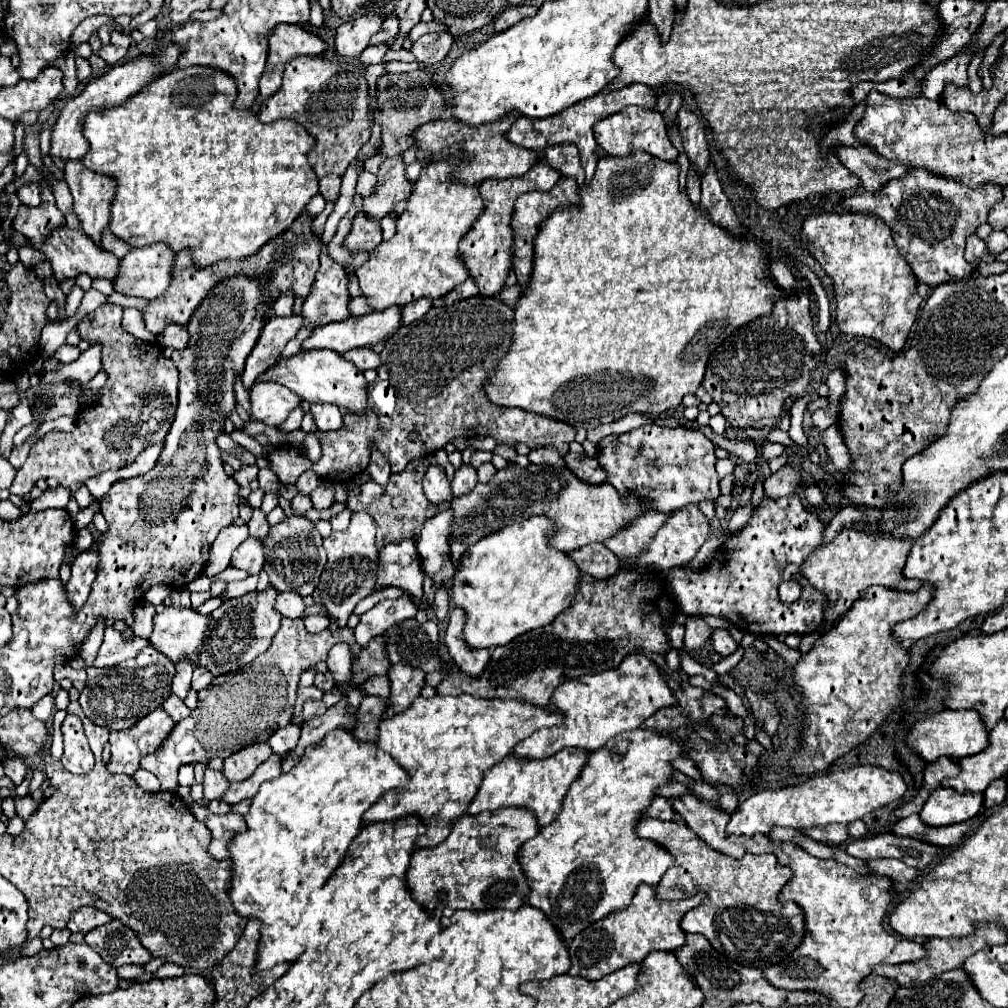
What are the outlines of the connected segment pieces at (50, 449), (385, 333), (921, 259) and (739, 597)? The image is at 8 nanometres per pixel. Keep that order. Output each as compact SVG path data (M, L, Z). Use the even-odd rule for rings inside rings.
M103 304L79 322L77 330L81 332L81 338L87 338L91 344L103 344L101 360L109 380L101 388L101 400L85 406L77 414L77 426L71 432L47 432L43 440L31 446L25 464L17 472L15 484L9 488L11 494L25 496L39 478L57 478L73 496L87 478L107 470L121 470L135 462L137 454L149 444L163 442L177 412L177 368L163 356L159 344L141 342L129 334L123 328L121 318L121 306Z
M389 306L383 312L371 312L365 316L351 316L341 322L325 324L313 330L313 334L303 342L303 350L311 348L333 348L335 352L343 354L347 350L353 350L357 346L375 346L383 340L387 340L391 334L395 334L403 324L403 306Z
M917 168L915 172L911 172L903 178L883 184L883 188L879 188L877 192L861 192L859 196L841 198L837 202L837 206L841 206L845 212L873 214L873 216L881 218L887 226L891 226L893 236L895 236L903 256L911 264L917 280L925 282L929 286L937 286L937 284L951 282L951 280L963 280L973 274L973 266L963 256L965 242L971 234L977 232L977 228L981 224L987 222L989 210L1001 200L1003 200L1003 186L999 186L999 184L979 184L977 188L969 188L967 184L963 184L959 180L951 180L947 176L937 176L929 170Z
M797 494L785 498L763 498L743 530L731 534L715 556L699 566L677 566L669 570L669 588L685 616L721 616L751 634L813 634L827 610L827 596L817 592L801 574L805 558L823 542L823 522L809 512ZM783 580L799 580L803 594L793 604L779 600L777 588Z

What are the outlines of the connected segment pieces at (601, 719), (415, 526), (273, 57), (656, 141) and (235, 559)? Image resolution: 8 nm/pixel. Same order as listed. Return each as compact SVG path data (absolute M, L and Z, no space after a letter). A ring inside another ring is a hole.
M635 654L627 656L627 660L623 660L623 664L615 670L607 670L601 674L587 674L563 682L551 696L549 704L553 704L565 714L563 726L543 728L531 734L527 740L515 746L513 754L523 758L547 758L567 746L579 746L593 752L619 732L639 728L657 710L665 706L675 706L677 700L673 696L671 686L667 684L665 672L647 656Z
M417 458L407 464L407 468L401 474L391 474L387 486L375 486L375 482L365 482L359 486L359 492L349 492L347 506L351 512L367 512L377 522L377 548L381 550L389 542L399 542L405 538L419 538L419 532L427 518L437 514L437 506L429 502L421 488L423 472L427 470L427 462L423 458Z
M279 24L269 38L269 56L265 72L259 80L261 98L269 98L281 86L283 70L295 56L317 56L325 52L327 44L321 36L307 32L297 24Z
M632 105L631 108L623 108L623 112L611 114L595 124L595 138L597 144L609 154L609 156L627 156L631 148L645 150L661 160L675 160L677 158L677 148L671 144L667 136L667 128L663 122L663 116L657 110L641 108Z
M249 536L245 542L241 542L231 556L231 564L235 568L247 570L249 574L259 574L263 570L263 562L265 562L263 540L255 536Z

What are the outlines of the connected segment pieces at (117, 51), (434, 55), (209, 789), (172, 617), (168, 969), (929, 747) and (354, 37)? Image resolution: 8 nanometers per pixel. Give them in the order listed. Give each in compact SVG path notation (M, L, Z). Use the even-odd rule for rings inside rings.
M113 44L103 46L101 52L99 52L99 56L101 56L107 64L117 64L117 62L121 62L121 60L125 58L125 54L127 54L125 48L121 48L121 46L113 46Z
M447 30L441 32L441 34L439 32L431 32L431 34L421 36L417 42L413 42L411 52L415 54L415 58L419 62L437 64L449 54L451 46L453 46L453 36Z
M207 768L202 785L206 799L209 801L220 800L229 787L229 780L223 776L223 772Z
M171 606L155 614L149 642L173 664L179 660L189 660L193 666L199 666L199 650L203 648L209 624L211 616L203 616L193 608Z
M167 962L165 966L161 966L155 972L157 978L175 978L175 976L183 976L183 974L185 974L185 968L183 966L177 966L177 964L171 964L171 962Z
M943 710L939 714L933 714L931 718L919 720L907 734L907 744L927 762L935 762L943 756L959 760L983 752L989 746L989 732L975 710Z
M371 10L367 14L355 16L347 24L341 24L337 28L335 50L343 56L357 58L369 46L371 36L379 32L383 18L383 10Z

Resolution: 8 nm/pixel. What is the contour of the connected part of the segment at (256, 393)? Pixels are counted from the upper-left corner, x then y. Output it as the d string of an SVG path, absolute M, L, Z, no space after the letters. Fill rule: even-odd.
M255 384L251 388L251 414L269 426L285 422L289 412L301 402L295 392L281 384Z

